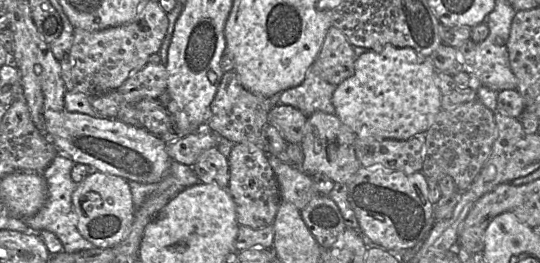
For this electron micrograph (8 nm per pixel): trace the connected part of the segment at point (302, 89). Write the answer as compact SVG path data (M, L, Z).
M312 64L307 70L304 81L296 87L281 92L277 102L297 108L306 117L315 111L335 115L335 108L332 104L335 89L335 85L320 77L315 65Z

